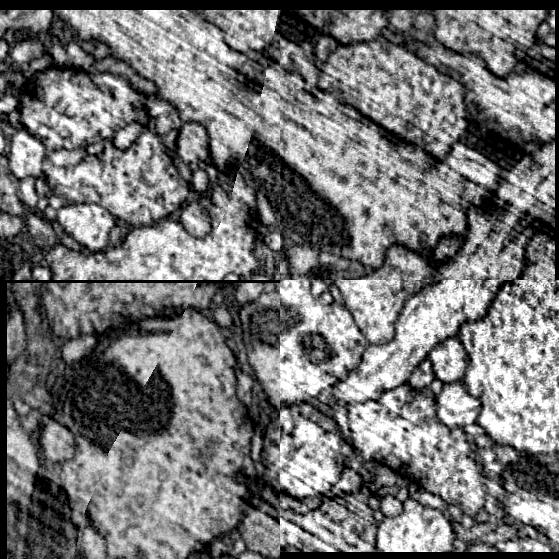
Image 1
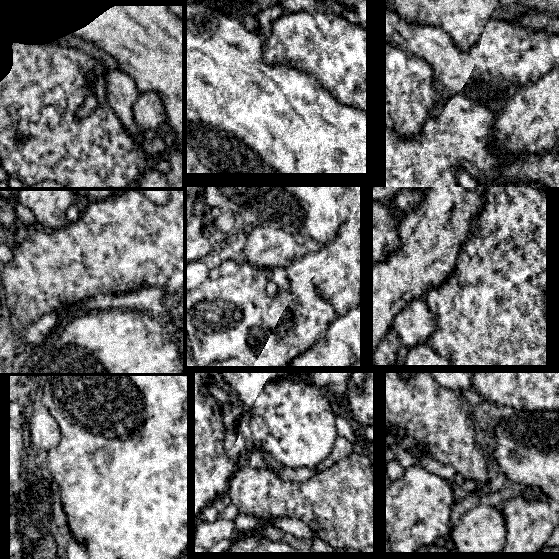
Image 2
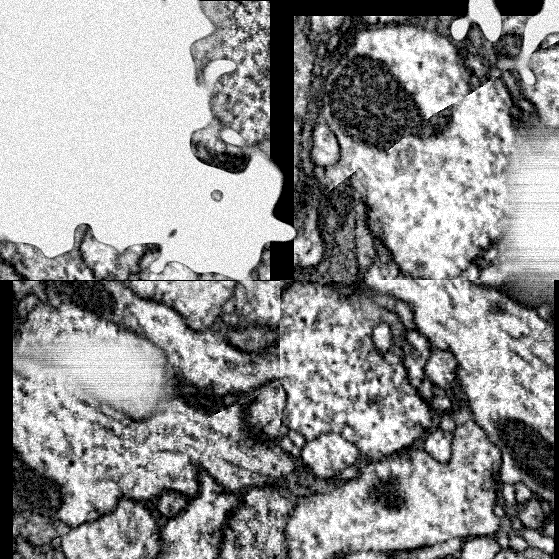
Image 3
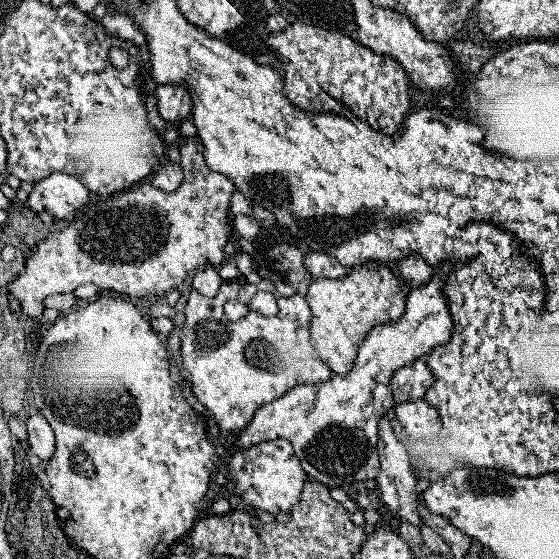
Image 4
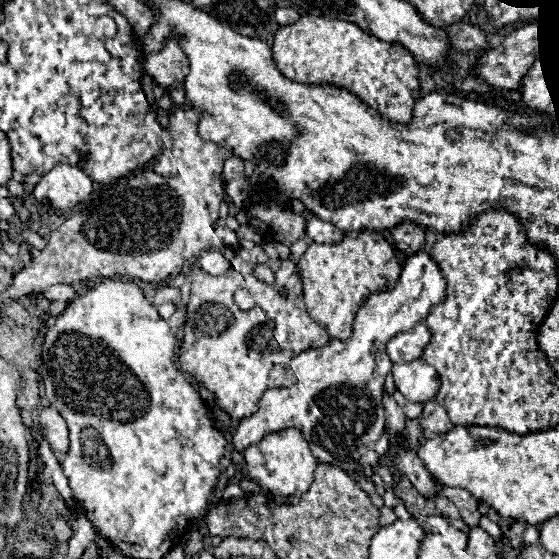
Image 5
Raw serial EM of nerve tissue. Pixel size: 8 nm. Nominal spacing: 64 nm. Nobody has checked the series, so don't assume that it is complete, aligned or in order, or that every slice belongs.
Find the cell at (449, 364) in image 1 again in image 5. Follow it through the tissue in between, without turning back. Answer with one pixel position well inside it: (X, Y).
(409, 346)

